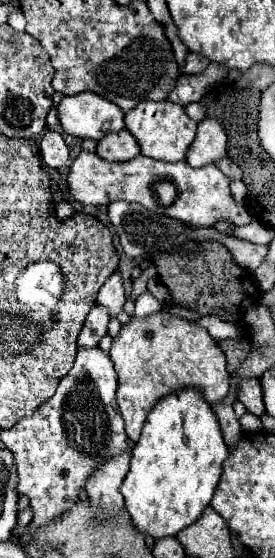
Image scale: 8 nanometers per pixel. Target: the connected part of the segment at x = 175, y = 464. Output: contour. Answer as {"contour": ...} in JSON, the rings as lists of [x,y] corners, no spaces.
{"contour":[[[180,390],[162,398],[144,422],[142,436],[132,448],[130,470],[120,488],[134,528],[158,540],[176,536],[194,524],[210,504],[226,456],[228,448],[218,418],[200,390]]]}

